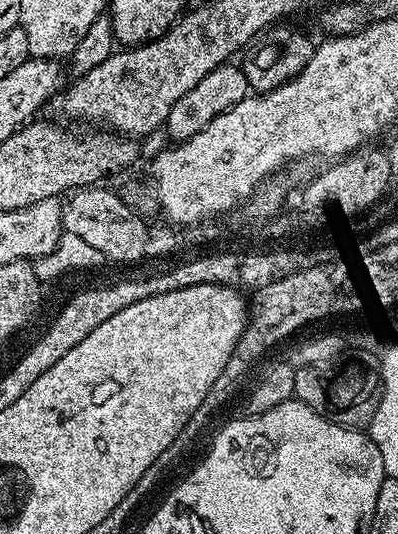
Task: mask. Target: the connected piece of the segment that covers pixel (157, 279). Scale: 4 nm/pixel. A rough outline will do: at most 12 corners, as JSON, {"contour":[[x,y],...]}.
{"contour":[[164,272],[77,294],[17,361],[21,391],[115,312],[169,292]]}

